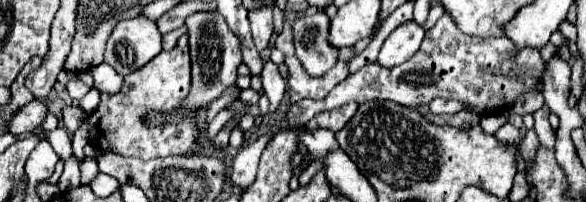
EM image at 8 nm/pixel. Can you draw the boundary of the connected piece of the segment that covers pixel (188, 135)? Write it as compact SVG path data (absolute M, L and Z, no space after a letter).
M182 35L178 45L172 51L162 51L158 57L148 61L142 69L130 73L124 79L124 87L120 93L102 93L100 105L86 117L88 123L88 139L100 151L112 151L122 157L138 157L138 159L156 159L168 155L186 155L198 153L198 123L196 113L186 113L182 117L182 125L160 125L150 127L144 125L142 117L150 111L158 111L162 115L174 113L190 93L190 55L188 55L188 35Z

